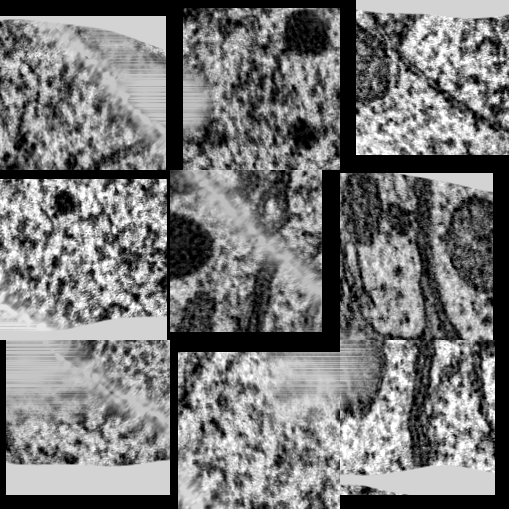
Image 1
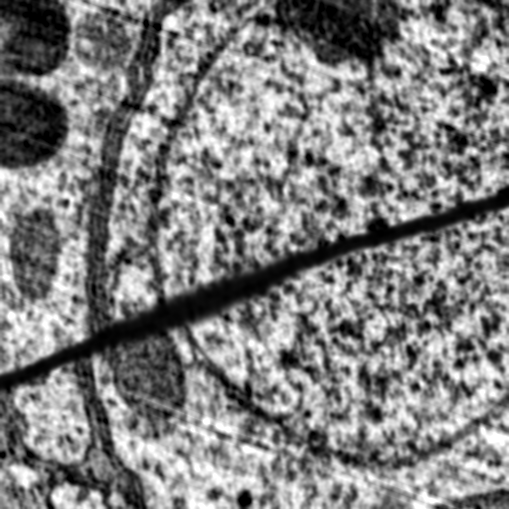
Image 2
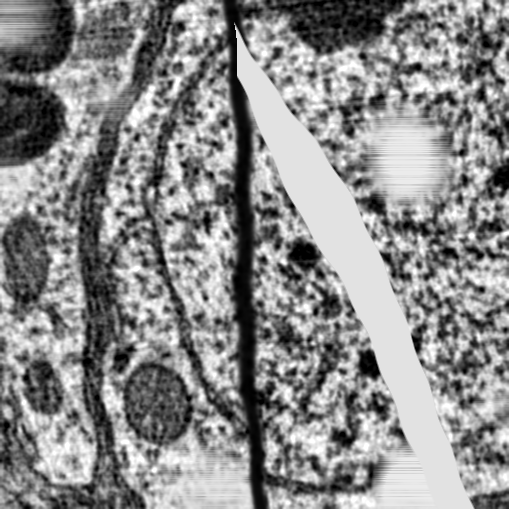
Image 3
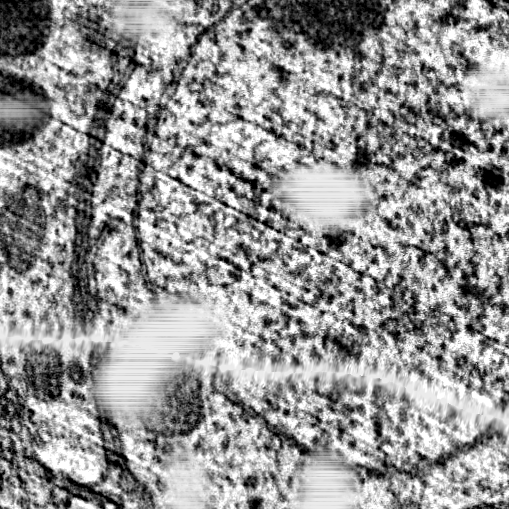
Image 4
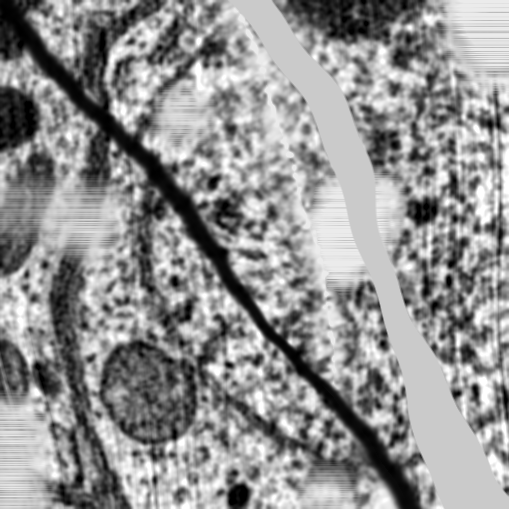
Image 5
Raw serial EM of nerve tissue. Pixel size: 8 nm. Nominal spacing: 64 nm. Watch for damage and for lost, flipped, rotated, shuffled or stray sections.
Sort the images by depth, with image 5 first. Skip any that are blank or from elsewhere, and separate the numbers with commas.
5, 1, 4, 2, 3

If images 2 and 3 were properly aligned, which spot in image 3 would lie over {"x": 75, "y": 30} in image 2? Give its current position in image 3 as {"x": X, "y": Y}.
{"x": 76, "y": 25}

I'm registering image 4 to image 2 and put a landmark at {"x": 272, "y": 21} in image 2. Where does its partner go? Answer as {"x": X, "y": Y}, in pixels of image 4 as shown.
{"x": 261, "y": 12}

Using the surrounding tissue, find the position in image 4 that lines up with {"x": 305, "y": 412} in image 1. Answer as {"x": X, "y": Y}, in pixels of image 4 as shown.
{"x": 295, "y": 76}

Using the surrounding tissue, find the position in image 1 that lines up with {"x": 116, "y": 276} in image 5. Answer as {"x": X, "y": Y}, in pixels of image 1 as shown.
{"x": 460, "y": 405}

